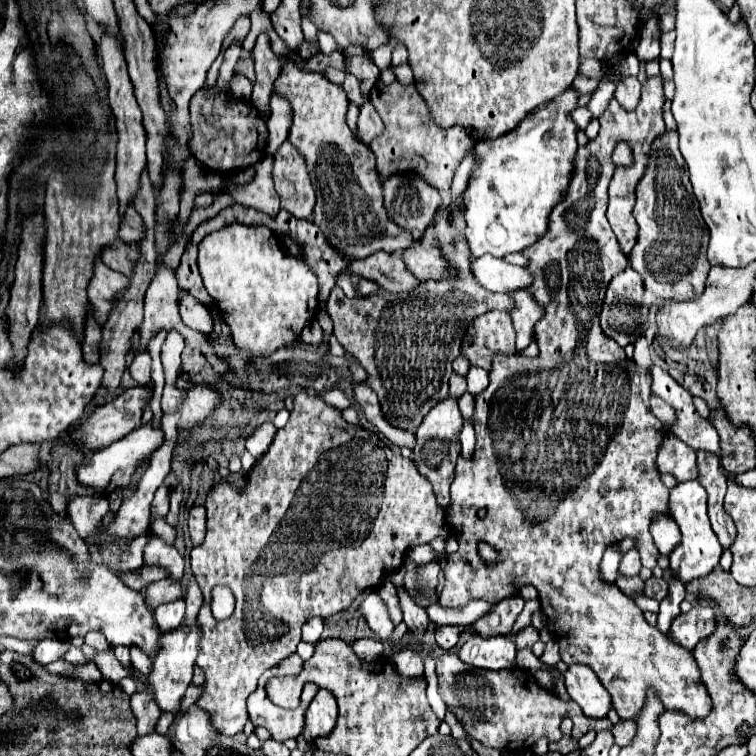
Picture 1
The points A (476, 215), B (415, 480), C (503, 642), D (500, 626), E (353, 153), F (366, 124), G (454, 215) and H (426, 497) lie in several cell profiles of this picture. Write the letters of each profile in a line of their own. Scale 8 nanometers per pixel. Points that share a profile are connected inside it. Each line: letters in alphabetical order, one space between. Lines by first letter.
A
B H
C
D
E
F
G

